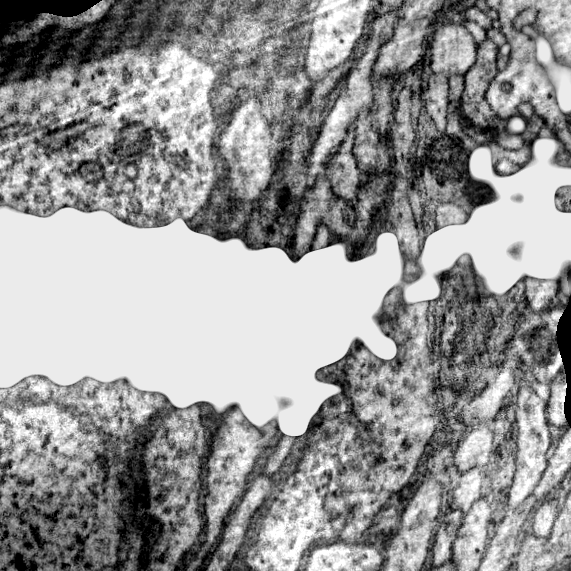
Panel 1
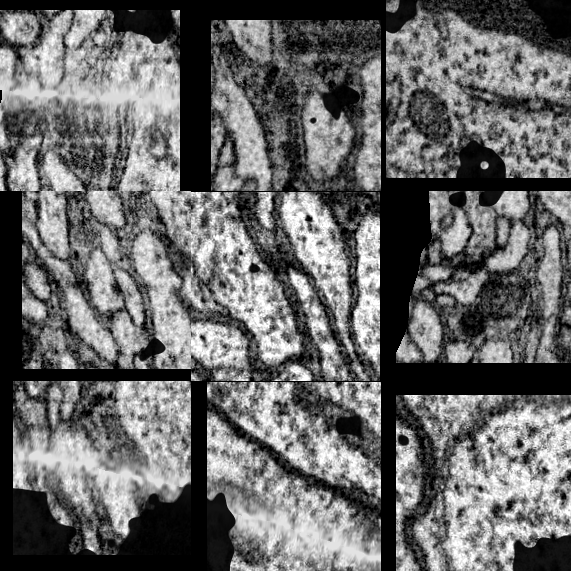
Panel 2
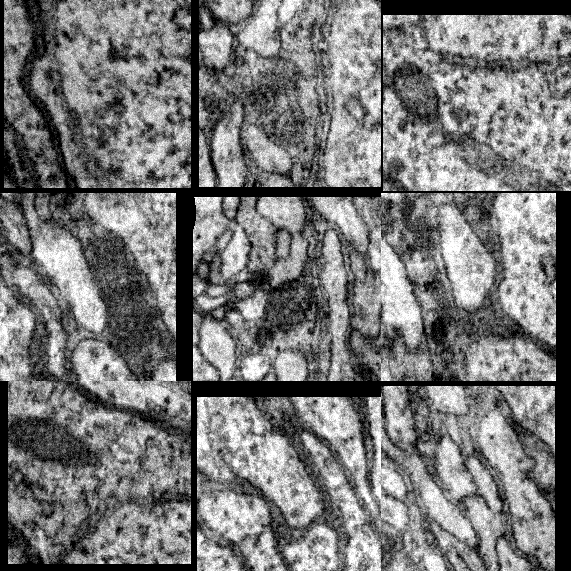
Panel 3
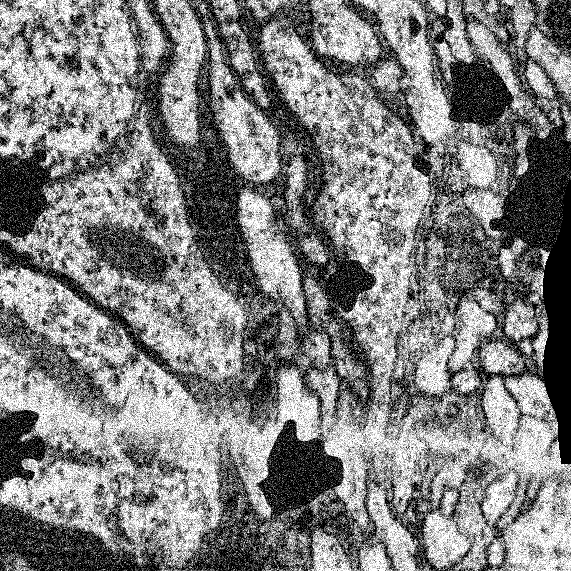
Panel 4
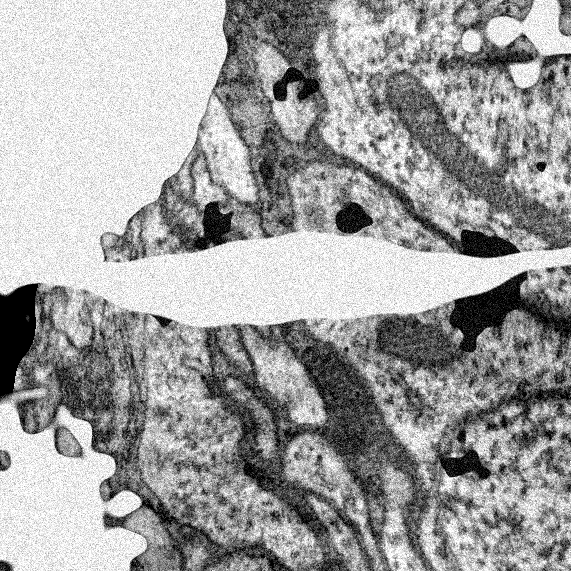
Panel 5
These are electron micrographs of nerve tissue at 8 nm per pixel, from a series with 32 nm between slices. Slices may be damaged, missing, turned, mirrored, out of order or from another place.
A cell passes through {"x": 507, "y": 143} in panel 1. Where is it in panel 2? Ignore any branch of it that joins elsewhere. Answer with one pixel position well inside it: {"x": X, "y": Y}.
{"x": 442, "y": 273}

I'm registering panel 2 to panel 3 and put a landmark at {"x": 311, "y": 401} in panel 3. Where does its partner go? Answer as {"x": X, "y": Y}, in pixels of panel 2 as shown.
{"x": 301, "y": 238}

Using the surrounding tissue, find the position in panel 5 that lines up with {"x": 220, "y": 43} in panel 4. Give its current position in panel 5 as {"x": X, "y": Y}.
{"x": 365, "y": 546}

